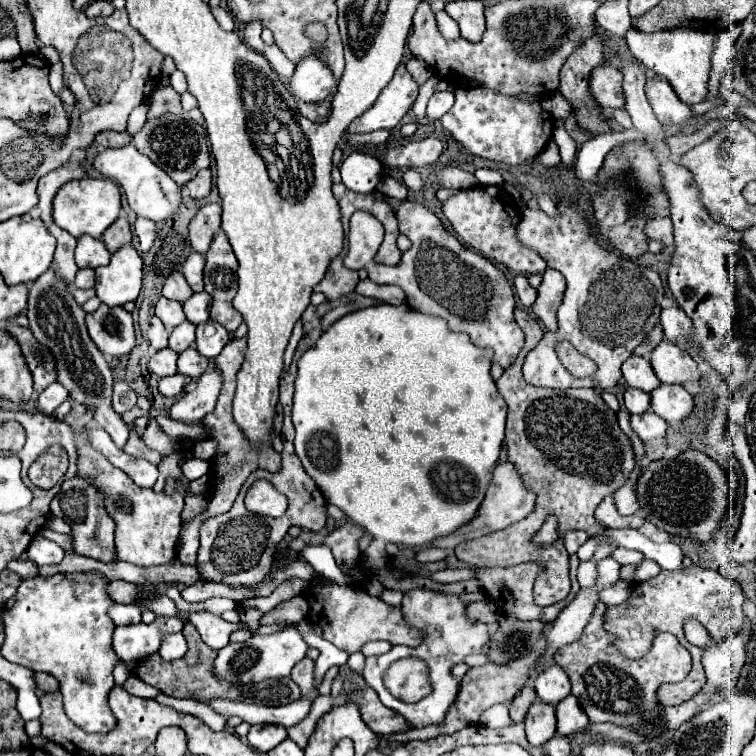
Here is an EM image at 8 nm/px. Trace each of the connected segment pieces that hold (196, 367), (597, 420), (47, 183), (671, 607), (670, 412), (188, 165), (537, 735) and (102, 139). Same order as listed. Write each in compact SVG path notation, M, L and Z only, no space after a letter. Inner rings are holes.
M188 348L178 356L178 372L190 378L198 378L208 368L208 358L200 356L196 348Z
M516 308L516 320L518 326L522 328L524 336L526 336L526 344L520 350L516 362L504 370L504 374L500 376L500 380L496 382L500 396L506 400L508 404L508 420L506 420L506 446L508 446L508 462L516 466L516 472L520 472L520 478L524 480L524 486L528 486L532 492L536 492L536 508L520 522L492 532L488 536L476 538L476 540L466 540L460 546L456 546L456 556L458 560L464 560L476 568L486 568L486 566L514 566L520 562L528 562L534 560L540 564L542 574L538 574L533 589L534 602L540 607L546 607L548 604L560 602L568 596L570 592L570 578L568 578L568 552L562 546L562 534L568 530L584 530L590 536L600 532L600 524L594 520L594 510L596 506L602 502L604 496L614 494L626 480L628 474L634 468L634 452L632 446L628 442L628 438L624 436L624 432L618 426L616 414L604 404L604 400L600 398L600 394L592 388L578 388L578 390L552 390L552 388L538 388L538 386L530 386L524 376L522 376L522 362L526 358L526 354L540 342L542 338L542 328L538 324L538 320ZM530 406L530 432L526 432L526 412ZM548 512L552 512L558 518L558 540L548 546L548 548L536 548L532 544L532 536L538 532L538 528L542 526L542 522L546 520Z
M64 166L42 176L40 182L38 182L38 198L40 198L38 208L42 210L40 218L52 218L52 200L54 200L56 192L60 190L60 186L64 186L68 180L78 180L78 178L84 178L84 176L86 176L84 168L68 170Z
M692 564L690 568L662 570L658 576L654 576L650 580L636 582L634 588L636 588L636 592L624 604L608 608L606 620L604 620L604 630L608 634L616 636L612 640L616 650L622 656L628 656L632 660L636 660L638 656L644 656L648 652L650 640L654 638L654 634L672 632L680 640L680 644L692 654L692 670L682 682L668 684L668 688L658 688L658 700L664 706L682 704L682 702L690 700L706 684L706 676L704 676L704 668L702 668L704 650L692 646L684 638L682 624L686 618L696 618L710 632L714 644L726 640L730 634L738 632L744 624L744 614L742 614L744 594L740 590L740 584L730 578L724 578L722 574L718 574L714 570L706 570L706 568Z
M660 384L656 390L650 392L650 396L650 406L668 424L682 422L686 416L690 416L694 406L692 396L684 390L682 384Z
M164 114L160 118L146 120L140 132L132 136L132 144L146 154L156 166L160 166L176 184L186 184L196 176L198 170L210 166L210 154L208 154L208 142L206 132L200 124L194 120L186 120L176 114Z
M534 700L532 708L528 710L528 716L524 718L526 736L532 746L540 746L546 740L550 740L556 732L556 714L554 706L544 704L542 700Z
M106 130L106 132L100 132L96 136L96 144L104 146L104 148L120 148L120 146L126 146L128 142L130 142L130 134L128 132Z

